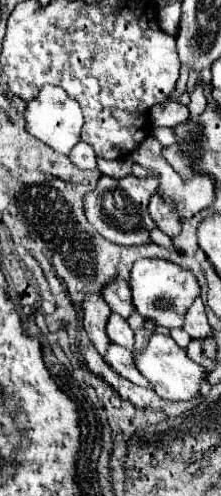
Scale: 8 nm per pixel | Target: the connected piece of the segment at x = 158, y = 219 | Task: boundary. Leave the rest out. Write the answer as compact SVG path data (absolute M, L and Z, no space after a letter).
M158 194L150 198L150 216L154 218L156 226L170 238L180 234L180 218L174 206L170 206L170 202L166 202L164 198L158 198Z

